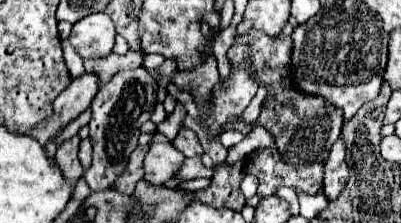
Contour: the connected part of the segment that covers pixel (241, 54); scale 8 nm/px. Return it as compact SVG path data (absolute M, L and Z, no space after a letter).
M248 31L238 35L227 52L232 68L246 69L254 79L258 79L258 85L266 87L268 91L256 123L244 123L240 115L234 119L234 127L226 127L226 131L232 129L248 135L254 125L260 125L272 133L274 145L256 149L256 157L246 161L246 173L258 177L258 195L262 197L274 195L276 187L280 185L288 185L310 195L318 193L322 189L322 165L326 163L326 155L330 155L330 147L340 137L340 127L344 121L338 107L326 103L326 99L318 95L306 95L296 87L290 77L290 51L292 39L286 35L270 39L260 31Z

